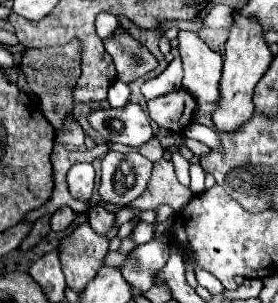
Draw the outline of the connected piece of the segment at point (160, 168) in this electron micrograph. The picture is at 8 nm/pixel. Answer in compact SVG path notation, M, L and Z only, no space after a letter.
M161 159L153 167L153 177L151 177L145 193L135 203L131 203L129 207L117 211L117 227L135 219L139 211L157 209L161 205L169 205L169 207L173 207L173 213L181 213L181 209L191 199L193 199L193 193L189 187L179 183L175 169L173 169L173 163Z

